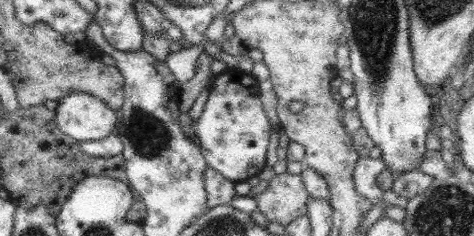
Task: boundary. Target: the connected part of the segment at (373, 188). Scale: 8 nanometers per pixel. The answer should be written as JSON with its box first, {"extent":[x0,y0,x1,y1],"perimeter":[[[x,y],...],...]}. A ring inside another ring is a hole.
{"extent":[353,156,386,206],"perimeter":[[[379,156],[360,157],[353,169],[355,190],[375,206],[382,206],[382,190],[379,189],[375,178],[386,169],[385,161]]]}

